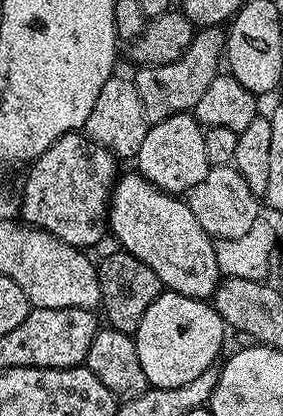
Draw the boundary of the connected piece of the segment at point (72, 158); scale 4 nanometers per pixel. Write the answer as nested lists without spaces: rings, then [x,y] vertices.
[[[83,132],[62,135],[42,156],[31,162],[20,213],[27,224],[52,233],[62,243],[76,249],[91,250],[106,234],[108,200],[116,186],[118,159],[106,147],[94,143]]]

